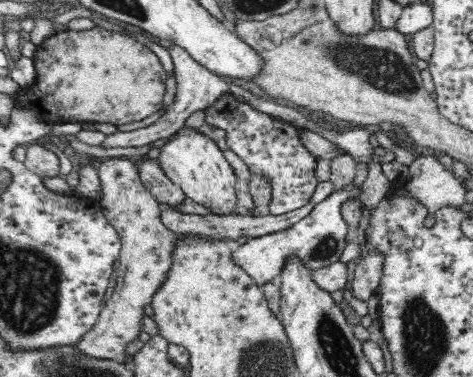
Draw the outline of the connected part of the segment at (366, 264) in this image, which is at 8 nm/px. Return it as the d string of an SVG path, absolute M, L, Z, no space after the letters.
M368 251L365 256L360 256L360 260L357 268L353 270L351 290L353 296L368 301L371 293L380 285L385 253Z

